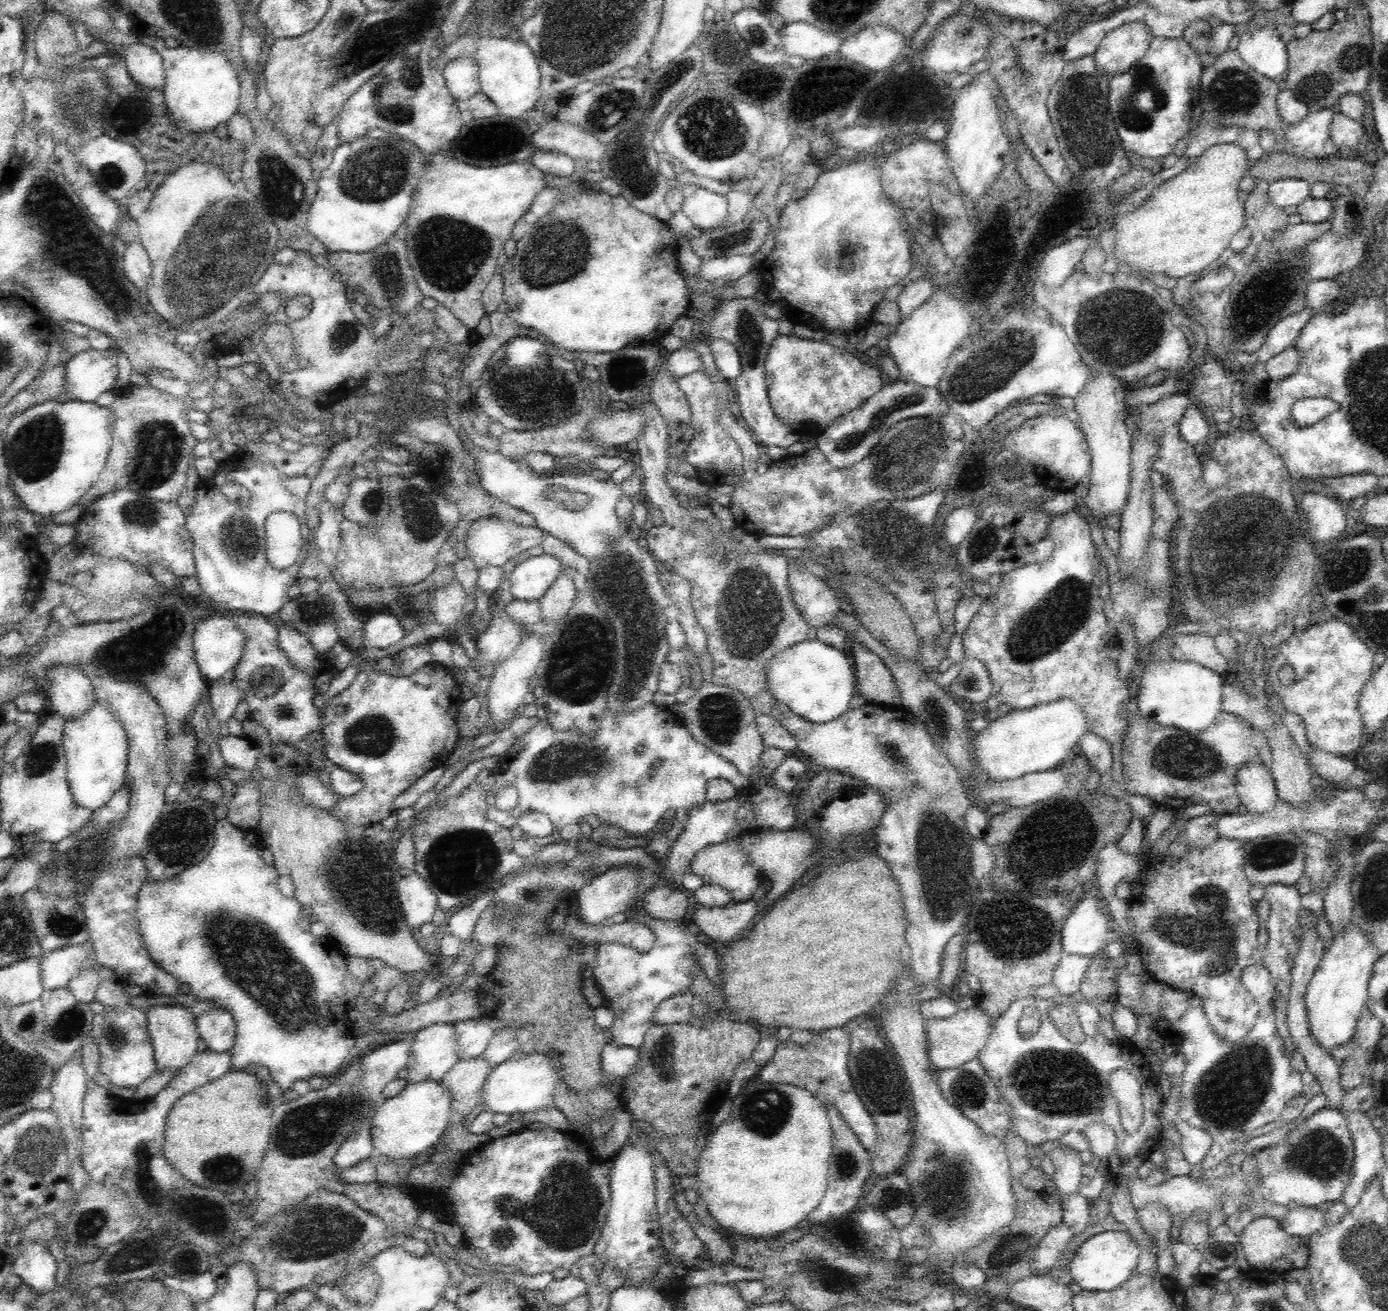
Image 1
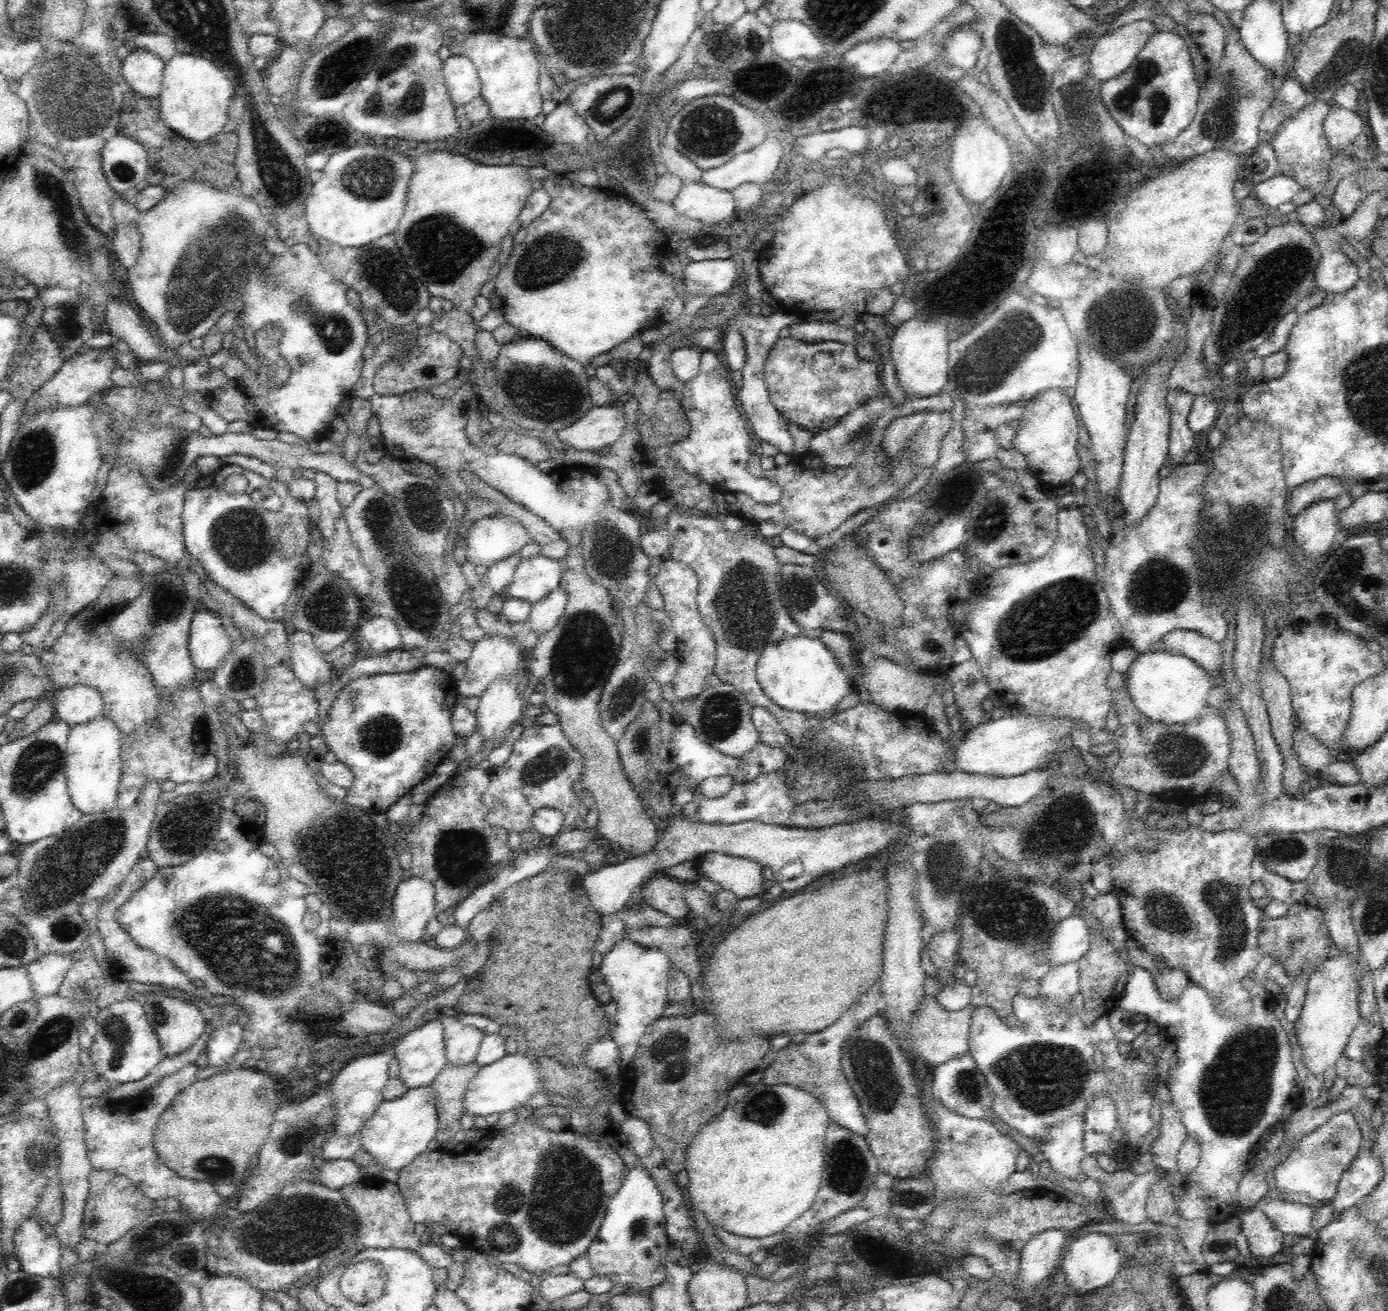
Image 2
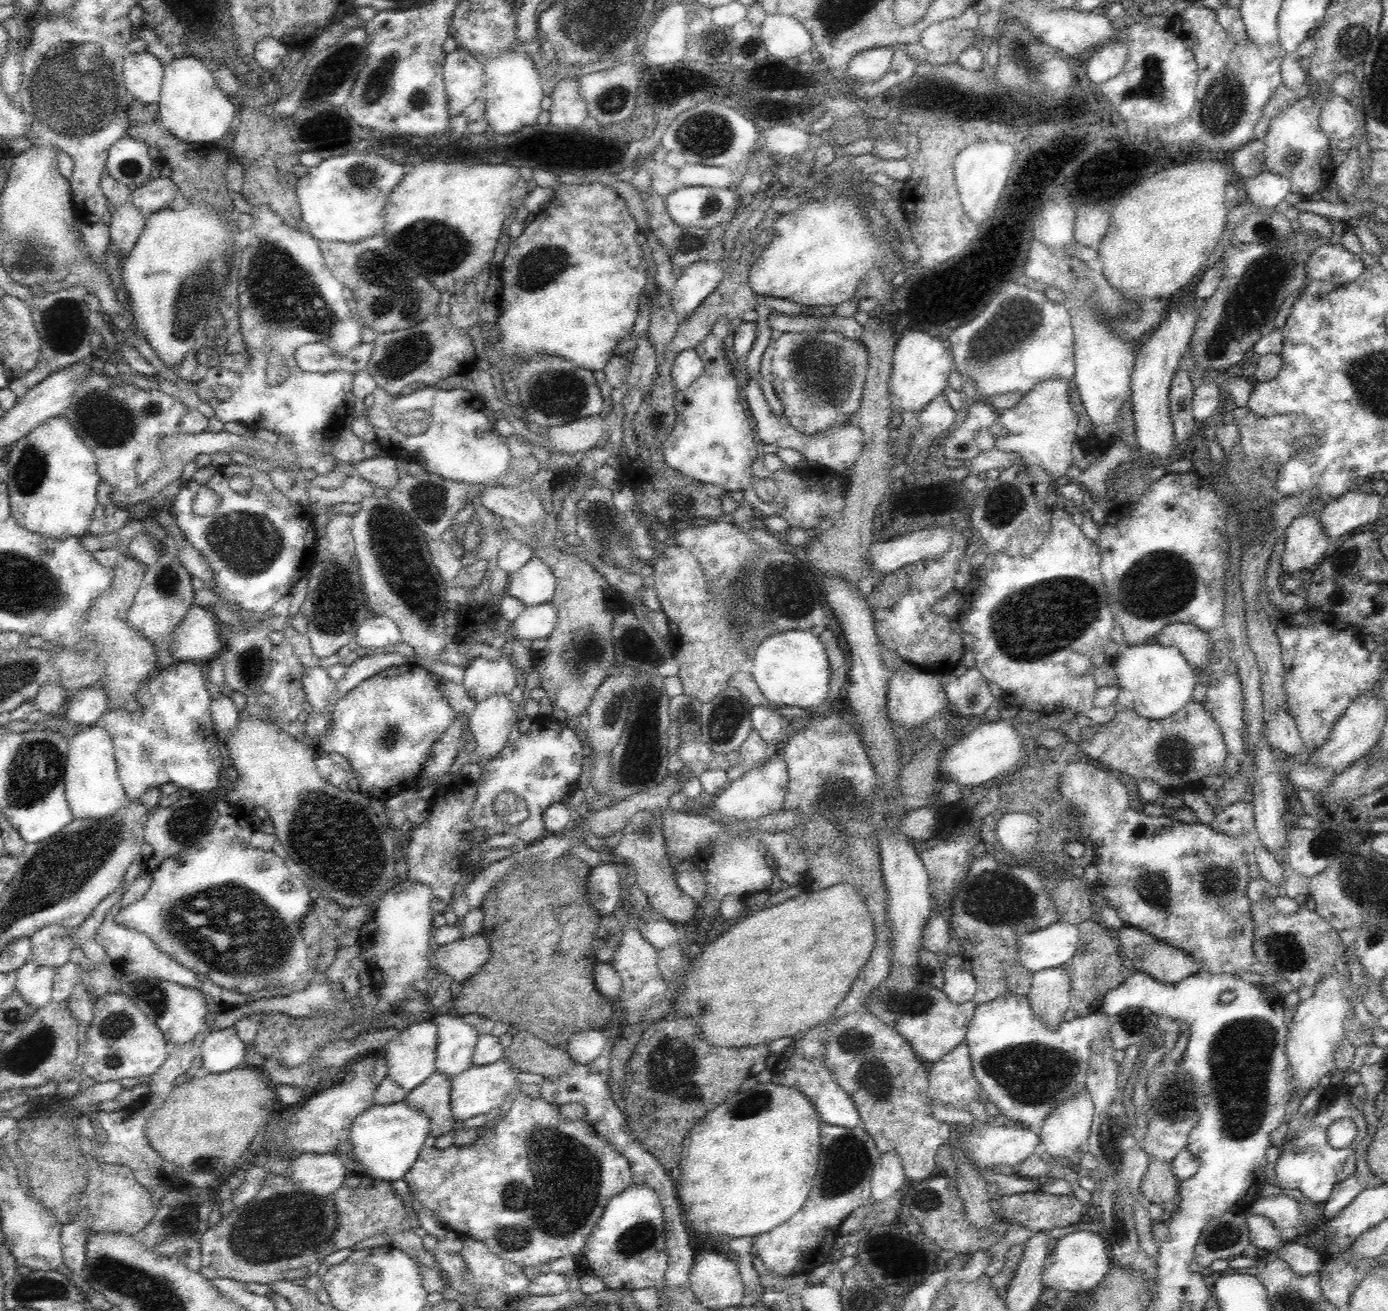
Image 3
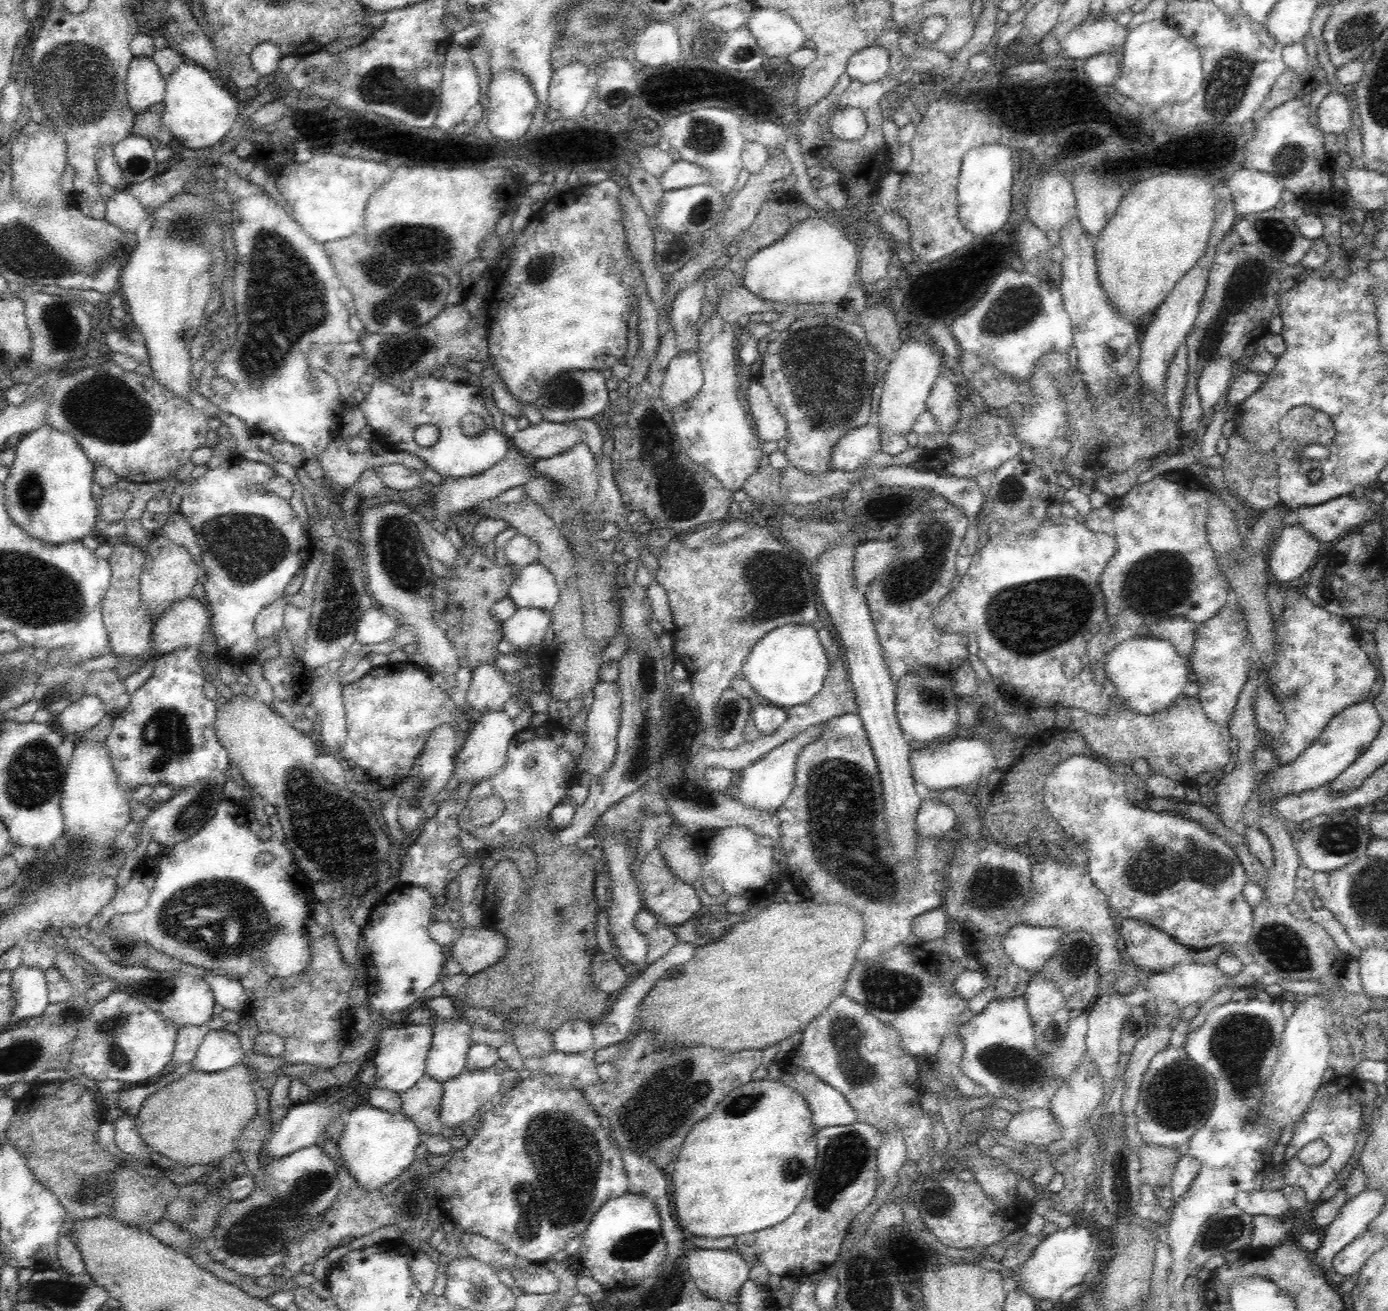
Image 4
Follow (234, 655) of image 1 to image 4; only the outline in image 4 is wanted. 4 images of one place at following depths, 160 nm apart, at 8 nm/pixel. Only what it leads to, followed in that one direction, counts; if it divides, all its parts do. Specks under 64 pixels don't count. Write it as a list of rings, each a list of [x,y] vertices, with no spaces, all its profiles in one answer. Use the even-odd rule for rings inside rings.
[[[188,596],[174,602],[155,618],[152,647],[155,655],[169,654],[185,647],[198,647],[211,627],[211,614],[205,602]]]

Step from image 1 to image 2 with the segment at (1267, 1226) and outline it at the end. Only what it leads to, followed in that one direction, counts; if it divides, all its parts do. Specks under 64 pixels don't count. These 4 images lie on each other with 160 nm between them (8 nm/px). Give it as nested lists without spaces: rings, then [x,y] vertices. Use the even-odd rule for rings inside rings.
[[[1257,1207],[1244,1210],[1239,1216],[1241,1232],[1246,1236],[1252,1258],[1274,1258],[1284,1250],[1284,1233]]]

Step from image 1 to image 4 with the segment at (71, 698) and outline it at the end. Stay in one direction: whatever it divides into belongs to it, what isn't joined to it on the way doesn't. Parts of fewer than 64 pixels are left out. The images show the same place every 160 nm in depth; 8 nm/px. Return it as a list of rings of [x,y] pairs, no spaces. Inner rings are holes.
[[[85,696],[66,706],[51,718],[53,725],[79,738],[84,732],[94,728],[104,718],[107,710],[104,702],[95,696]]]

